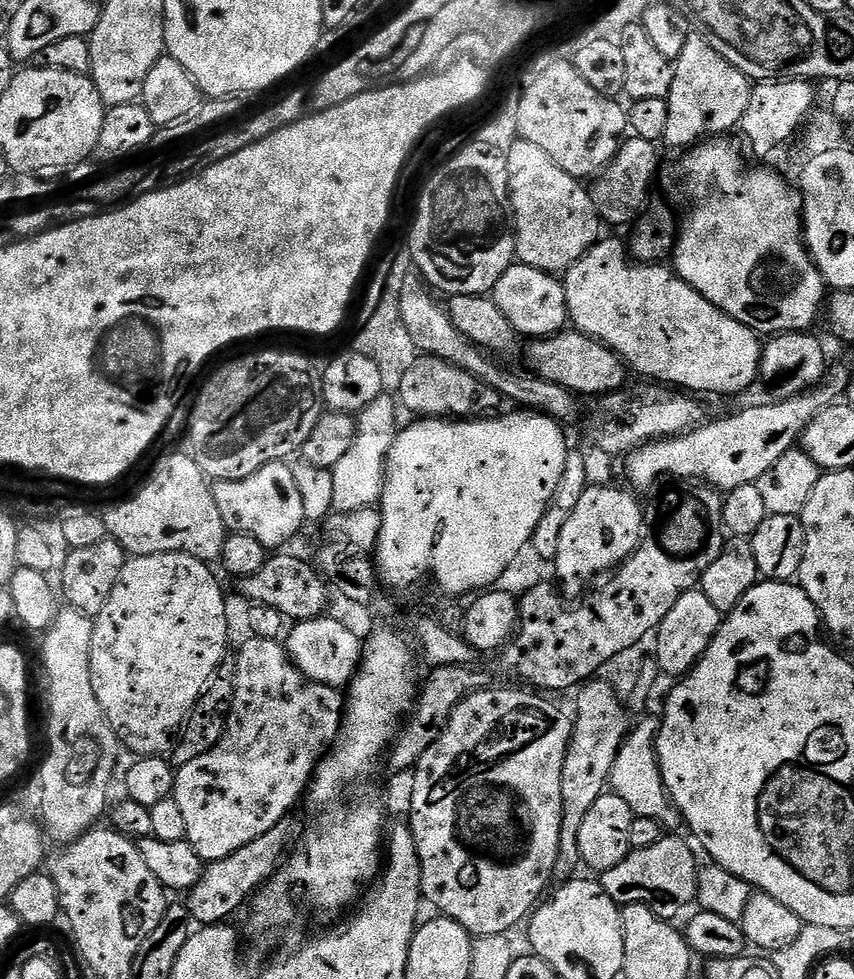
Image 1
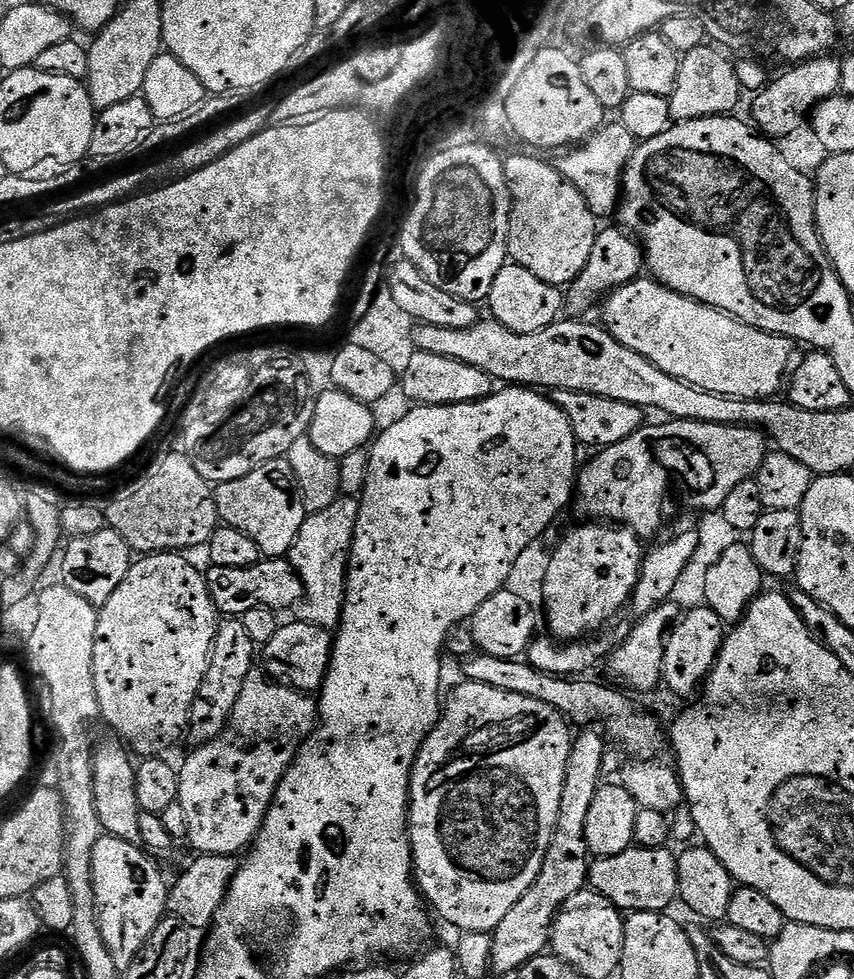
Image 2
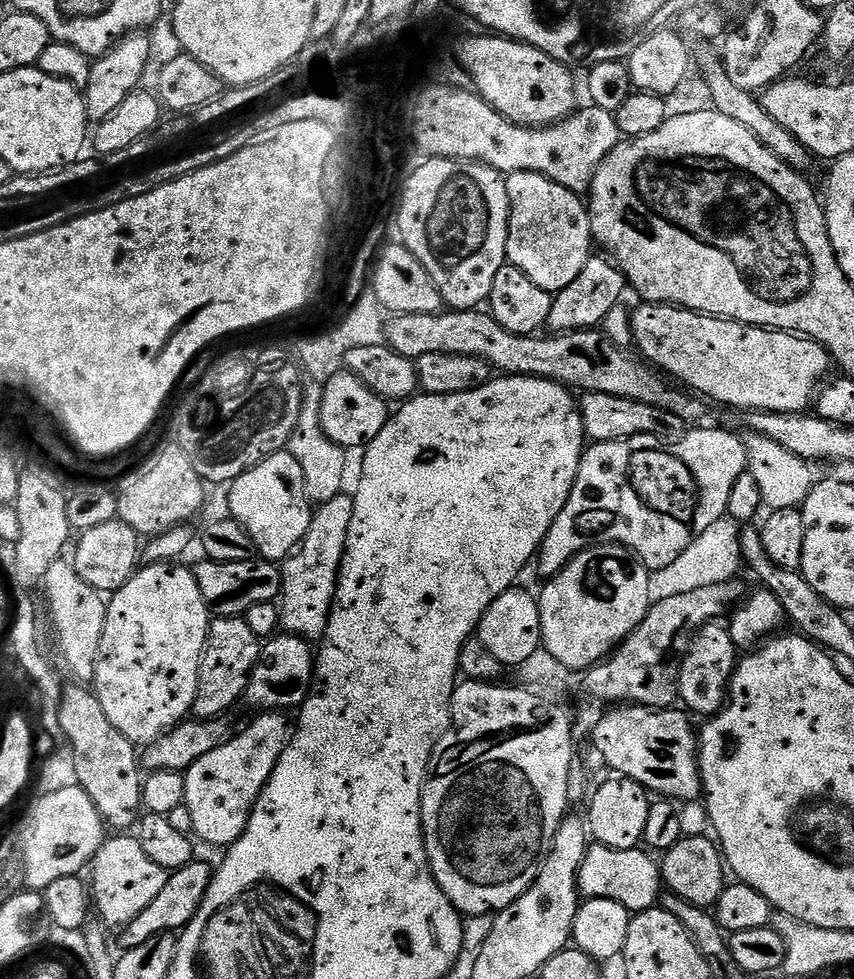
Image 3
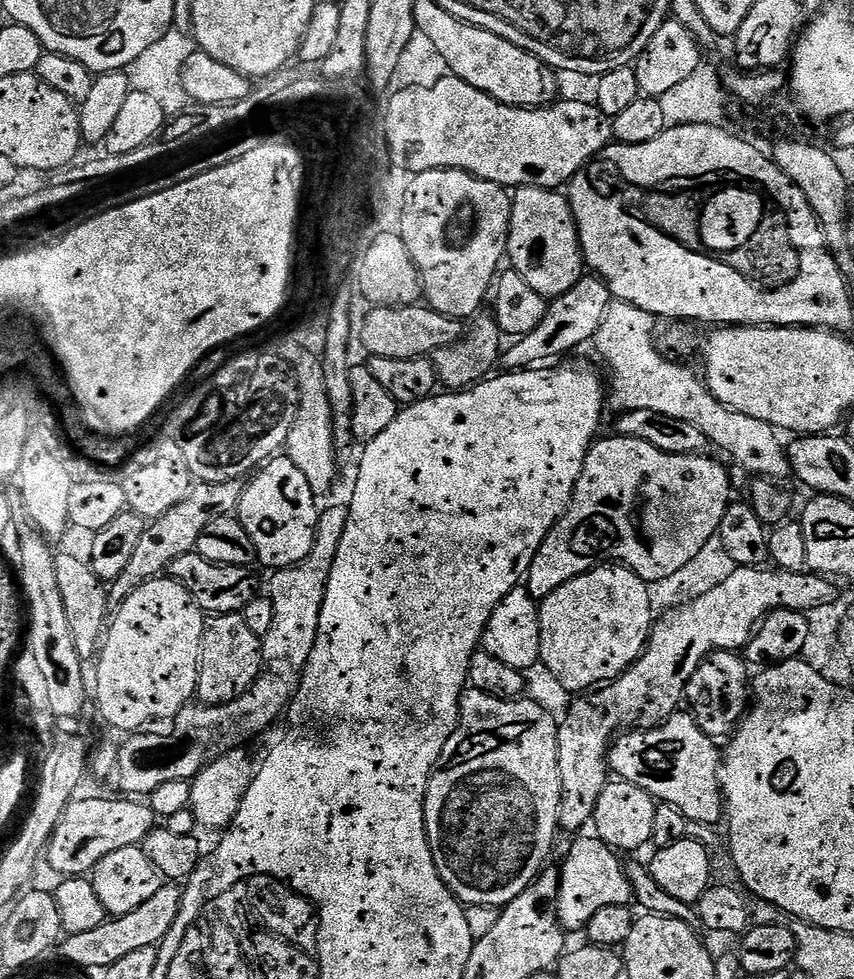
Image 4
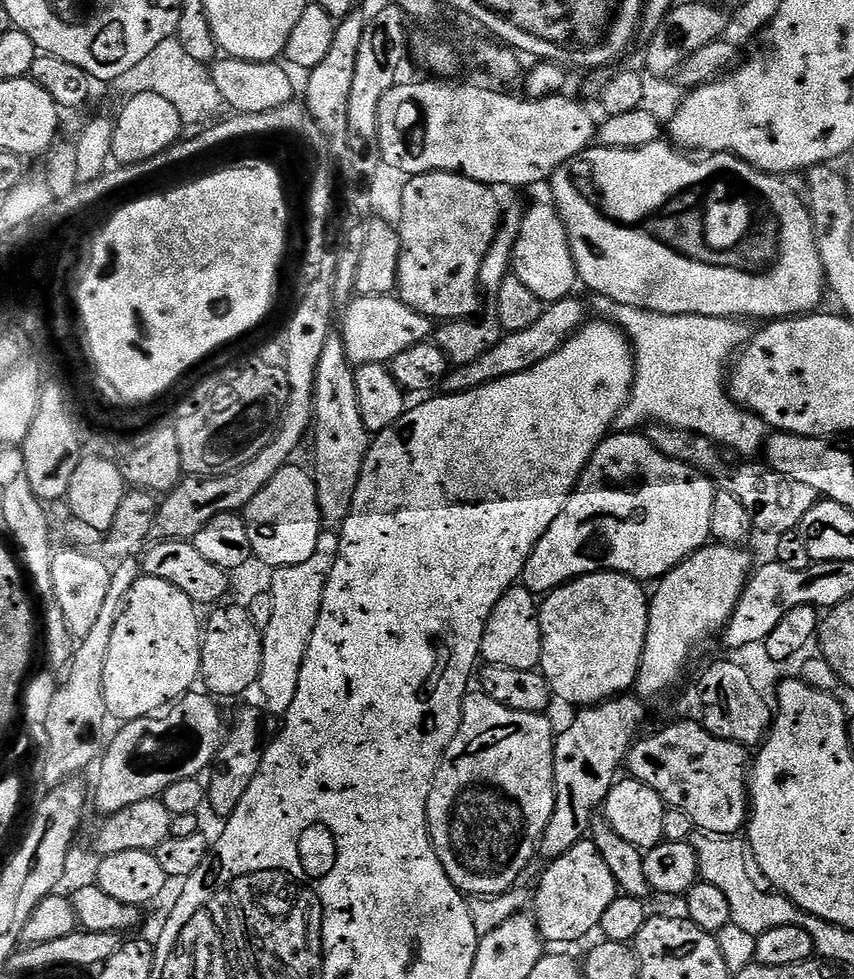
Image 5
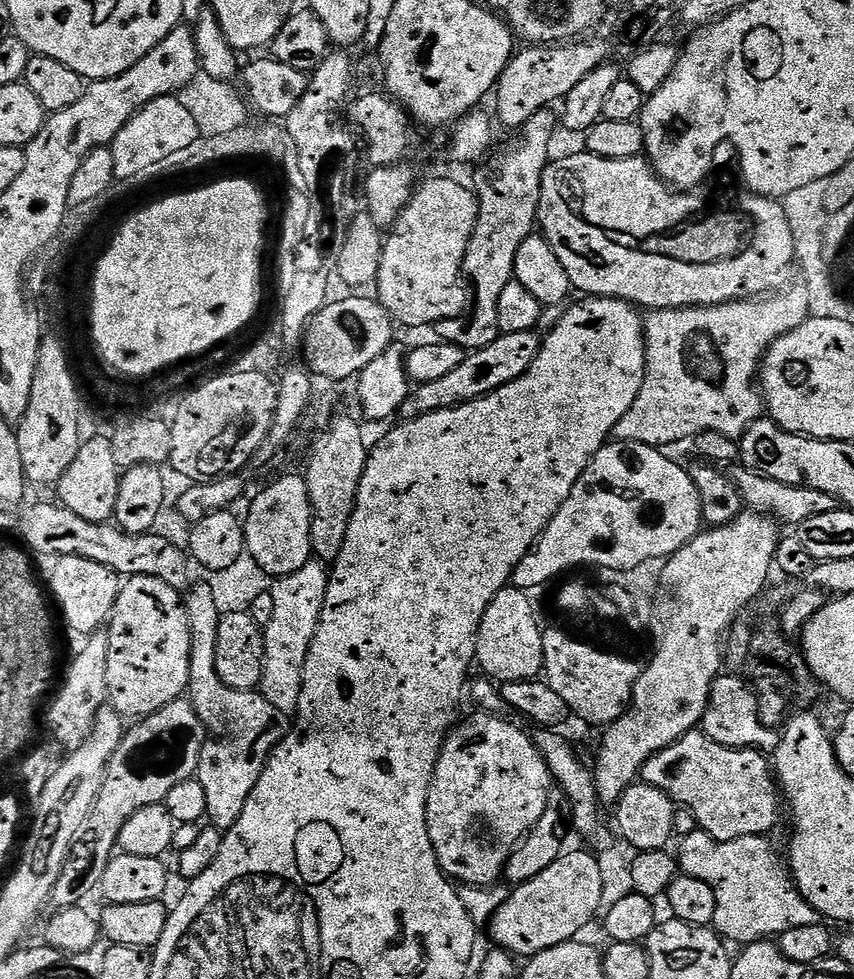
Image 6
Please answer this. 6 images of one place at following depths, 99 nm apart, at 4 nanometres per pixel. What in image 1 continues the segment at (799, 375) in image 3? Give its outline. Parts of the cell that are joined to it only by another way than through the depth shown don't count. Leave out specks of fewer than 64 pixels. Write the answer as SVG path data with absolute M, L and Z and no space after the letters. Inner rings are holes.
M623 239L597 240L596 245L582 254L582 258L578 258L578 262L574 262L574 266L562 276L568 319L575 331L584 332L614 349L625 365L635 375L636 372L640 375L637 377L665 386L675 386L692 394L717 392L720 396L732 396L735 392L746 391L752 383L755 385L760 375L761 337L753 328L747 328L702 298L702 294L676 275L671 267L664 267L668 266L642 263L634 266Z

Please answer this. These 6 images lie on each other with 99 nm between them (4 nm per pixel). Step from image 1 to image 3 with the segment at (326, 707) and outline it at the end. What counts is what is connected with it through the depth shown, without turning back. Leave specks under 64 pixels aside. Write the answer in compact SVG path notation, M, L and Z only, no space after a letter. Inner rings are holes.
M264 710L253 716L256 717L237 736L236 733L229 735L225 744L210 750L210 754L202 754L202 758L198 758L198 762L194 762L184 772L186 794L183 804L190 810L195 839L205 840L206 843L220 848L219 850L227 849L246 830L252 808L256 805L256 800L262 794L282 750L288 745L294 731L290 720L288 724L287 718L284 717L287 715L283 711Z

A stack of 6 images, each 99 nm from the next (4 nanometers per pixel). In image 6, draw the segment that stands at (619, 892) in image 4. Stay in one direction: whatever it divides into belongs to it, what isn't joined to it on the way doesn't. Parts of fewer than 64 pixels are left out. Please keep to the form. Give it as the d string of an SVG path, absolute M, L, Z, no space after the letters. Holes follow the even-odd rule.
M565 851L538 878L530 878L509 891L506 902L498 906L486 928L497 949L511 952L516 958L531 958L542 950L577 939L579 932L595 918L596 911L598 916L605 903L604 872L596 861L599 859L591 851L583 851Z

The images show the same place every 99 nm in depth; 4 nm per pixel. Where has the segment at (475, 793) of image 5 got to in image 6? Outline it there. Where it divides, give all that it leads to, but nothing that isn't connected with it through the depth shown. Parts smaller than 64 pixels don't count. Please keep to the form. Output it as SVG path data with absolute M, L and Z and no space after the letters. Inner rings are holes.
M483 710L477 711L475 714L477 716L470 717L465 724L463 722L457 723L452 731L448 733L448 738L444 741L444 745L440 747L440 757L436 763L436 769L432 775L430 790L428 791L426 822L430 830L430 842L434 846L434 854L440 859L440 869L444 871L445 876L460 884L492 886L503 877L504 867L508 865L508 858L513 850L531 832L534 825L538 822L538 818L542 818L542 814L550 806L548 791L553 791L554 781L548 772L547 762L542 758L539 750L536 749L536 744L527 731L524 733L518 725L511 724L508 718L504 716L493 716L492 713Z

